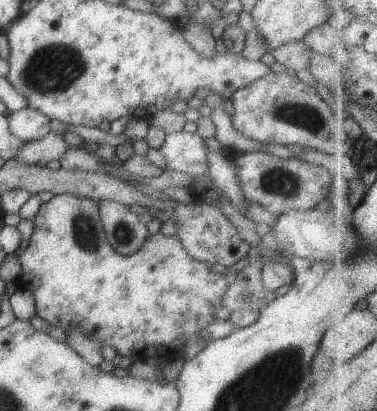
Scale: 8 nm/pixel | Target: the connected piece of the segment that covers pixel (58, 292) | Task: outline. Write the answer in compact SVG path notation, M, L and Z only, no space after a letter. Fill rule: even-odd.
M63 193L53 195L47 202L39 205L37 214L32 219L33 230L29 236L27 246L25 246L22 254L19 254L17 257L21 267L17 289L30 292L33 295L36 315L45 321L47 320L51 326L57 326L57 328L61 328L64 332L79 328L91 341L100 343L101 346L112 346L115 348L117 355L127 357L129 360L138 361L151 357L161 357L159 352L167 352L167 350L174 350L177 354L177 348L181 348L181 358L183 360L194 357L200 350L203 350L203 347L208 345L208 343L203 341L199 332L206 326L209 326L209 324L217 321L217 318L214 317L214 311L223 307L222 298L229 284L228 278L210 270L210 264L192 259L179 242L177 236L167 236L160 231L155 234L148 234L148 237L141 243L140 248L133 251L133 254L137 254L135 258L133 256L119 256L107 242L102 224L99 220L99 205L100 203L97 201Z

